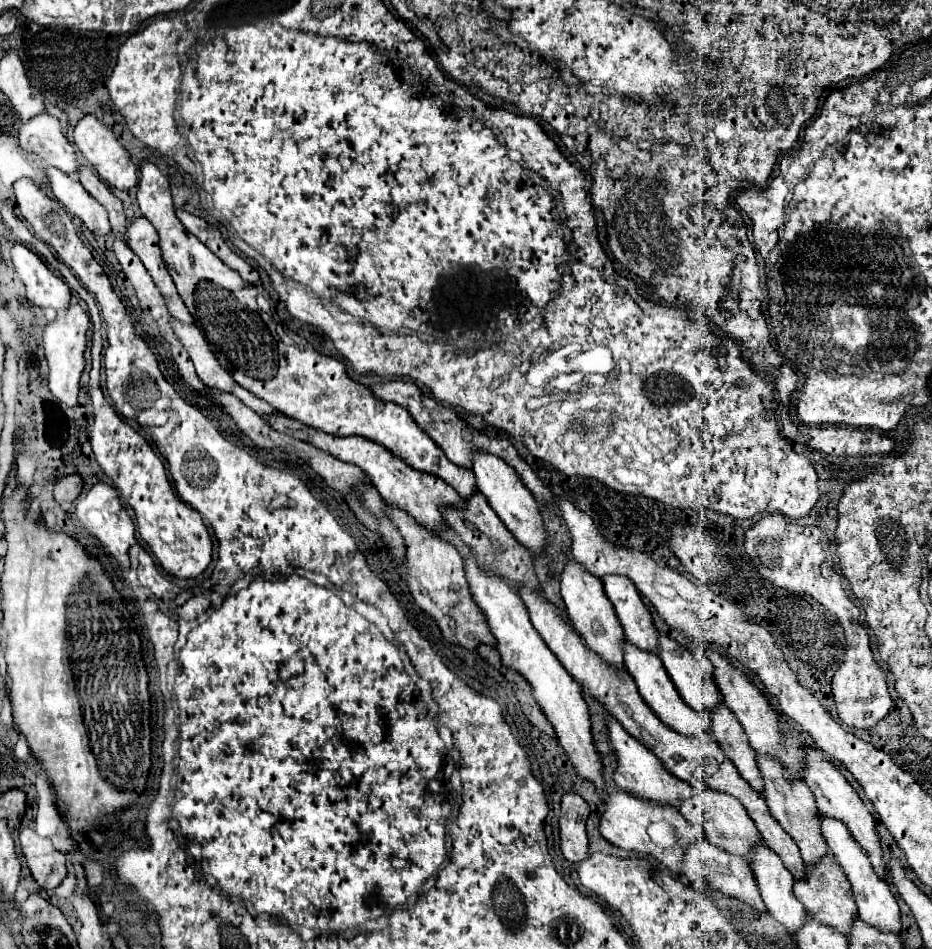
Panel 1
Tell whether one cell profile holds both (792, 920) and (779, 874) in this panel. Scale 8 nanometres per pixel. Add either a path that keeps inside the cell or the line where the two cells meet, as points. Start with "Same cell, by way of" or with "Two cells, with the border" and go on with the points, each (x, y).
Same cell, by way of (784, 897)

